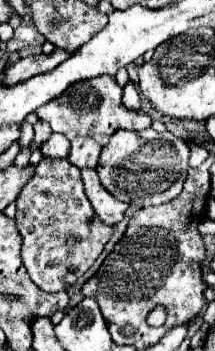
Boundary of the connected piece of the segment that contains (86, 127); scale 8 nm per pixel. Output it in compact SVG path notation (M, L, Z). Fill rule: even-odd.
M108 76L92 78L88 82L76 82L76 86L70 86L60 98L56 98L56 102L48 102L40 106L36 112L40 120L46 120L50 124L52 132L60 132L68 140L74 140L78 136L90 136L100 146L104 146L110 140L110 136L120 128L142 130L152 124L152 118L146 112L128 110L122 104L122 88L114 78Z

